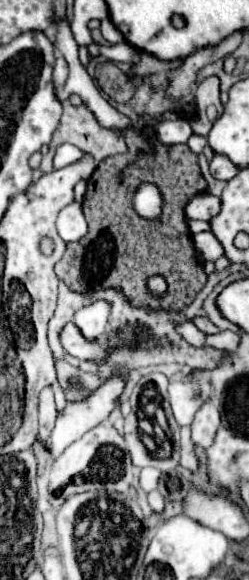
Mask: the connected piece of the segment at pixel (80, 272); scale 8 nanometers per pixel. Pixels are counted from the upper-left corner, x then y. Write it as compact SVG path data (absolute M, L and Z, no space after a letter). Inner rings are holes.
M127 131L125 141L129 153L107 157L89 179L83 201L89 233L79 241L67 243L67 251L55 265L55 273L73 291L117 287L129 295L135 305L181 311L207 281L203 259L193 245L191 231L185 221L187 201L197 193L207 191L207 183L199 171L197 155L187 145L165 147L153 135L135 135L135 131ZM145 181L157 183L163 191L165 207L157 221L147 221L133 209L133 193ZM153 275L161 275L167 281L167 293L161 299L153 297L147 287L147 279Z

